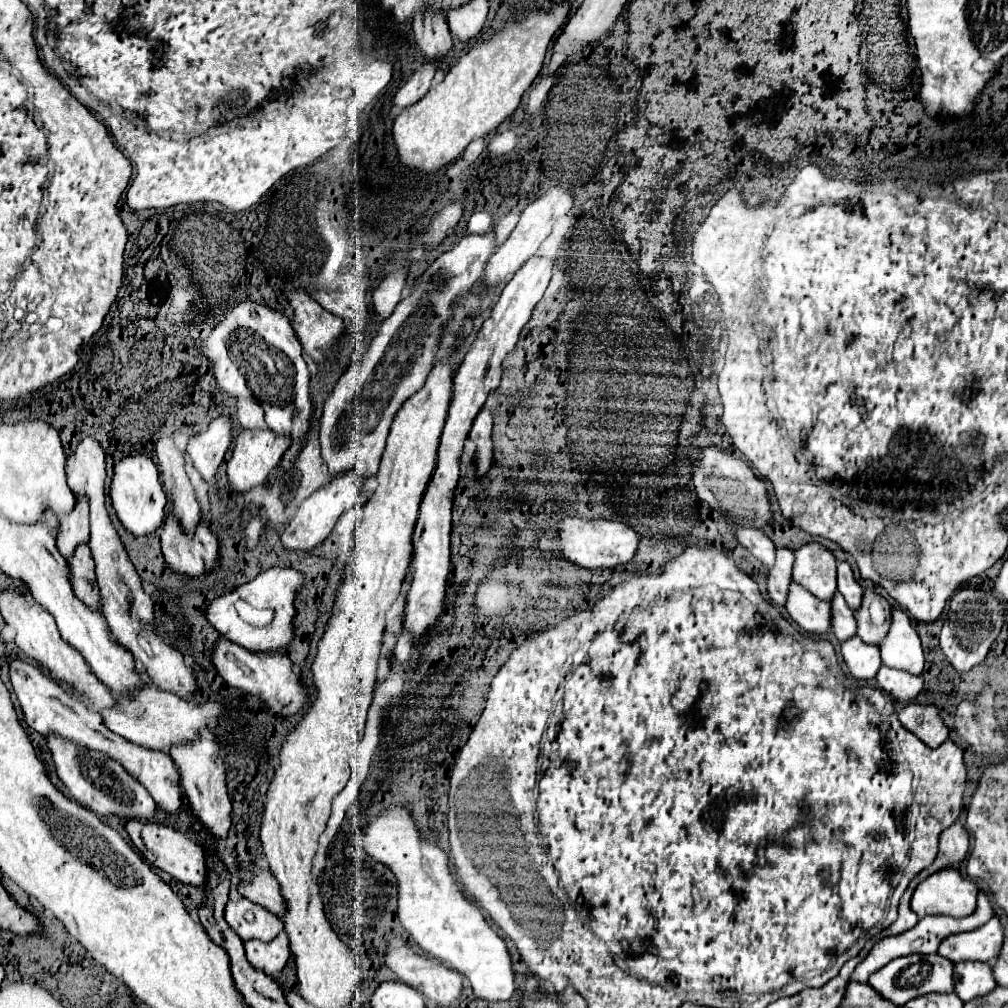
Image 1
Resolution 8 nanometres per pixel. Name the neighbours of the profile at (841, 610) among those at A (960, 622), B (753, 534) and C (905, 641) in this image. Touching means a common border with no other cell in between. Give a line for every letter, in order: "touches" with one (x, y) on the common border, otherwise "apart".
A: apart
B: apart
C: apart

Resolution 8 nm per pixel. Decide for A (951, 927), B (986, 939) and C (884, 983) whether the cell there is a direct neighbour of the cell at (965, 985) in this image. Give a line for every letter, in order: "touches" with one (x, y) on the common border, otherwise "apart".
A: apart
B: touches (973, 960)
C: touches (952, 976)

